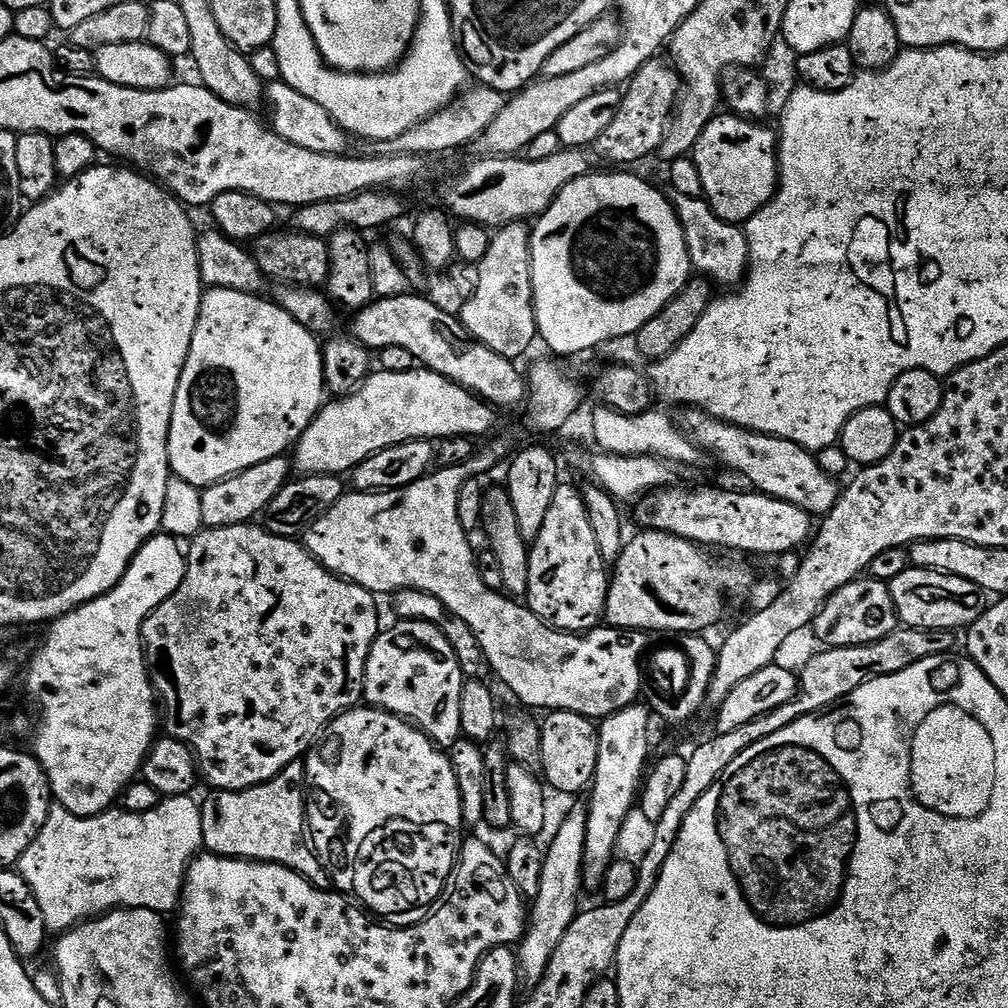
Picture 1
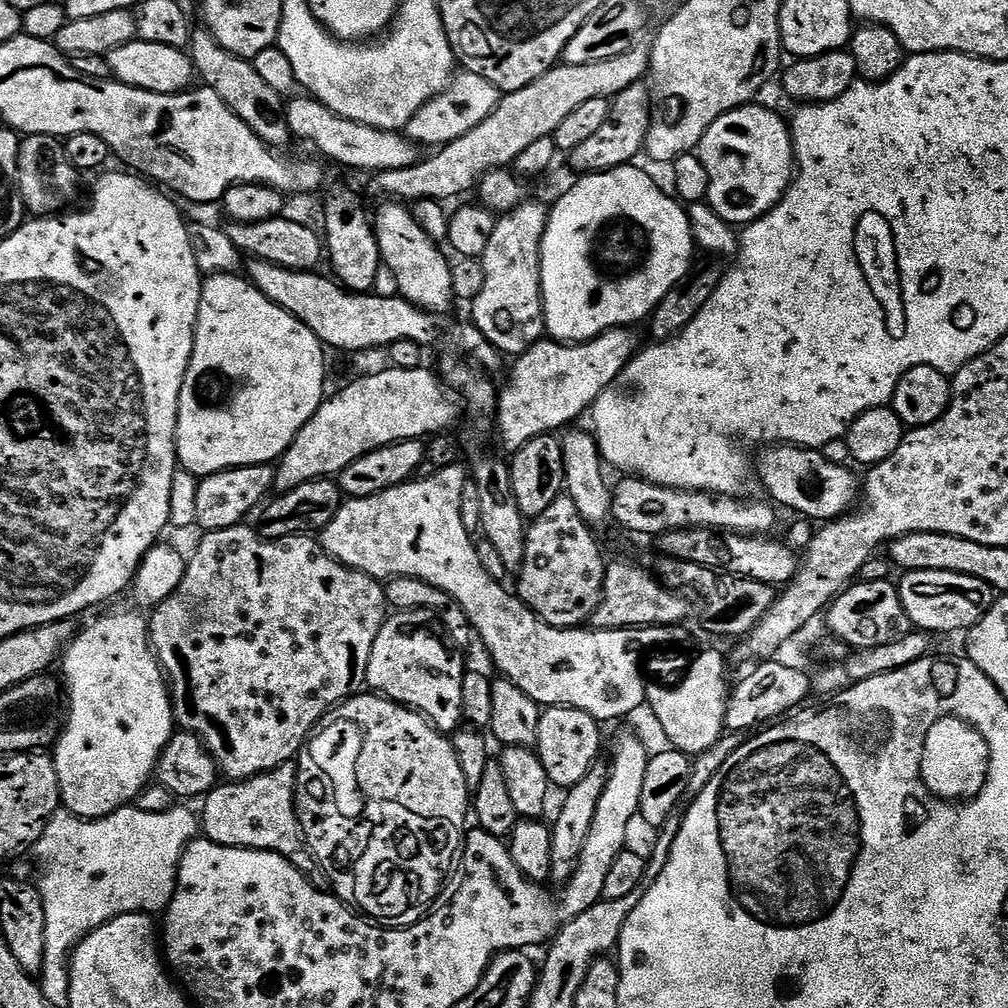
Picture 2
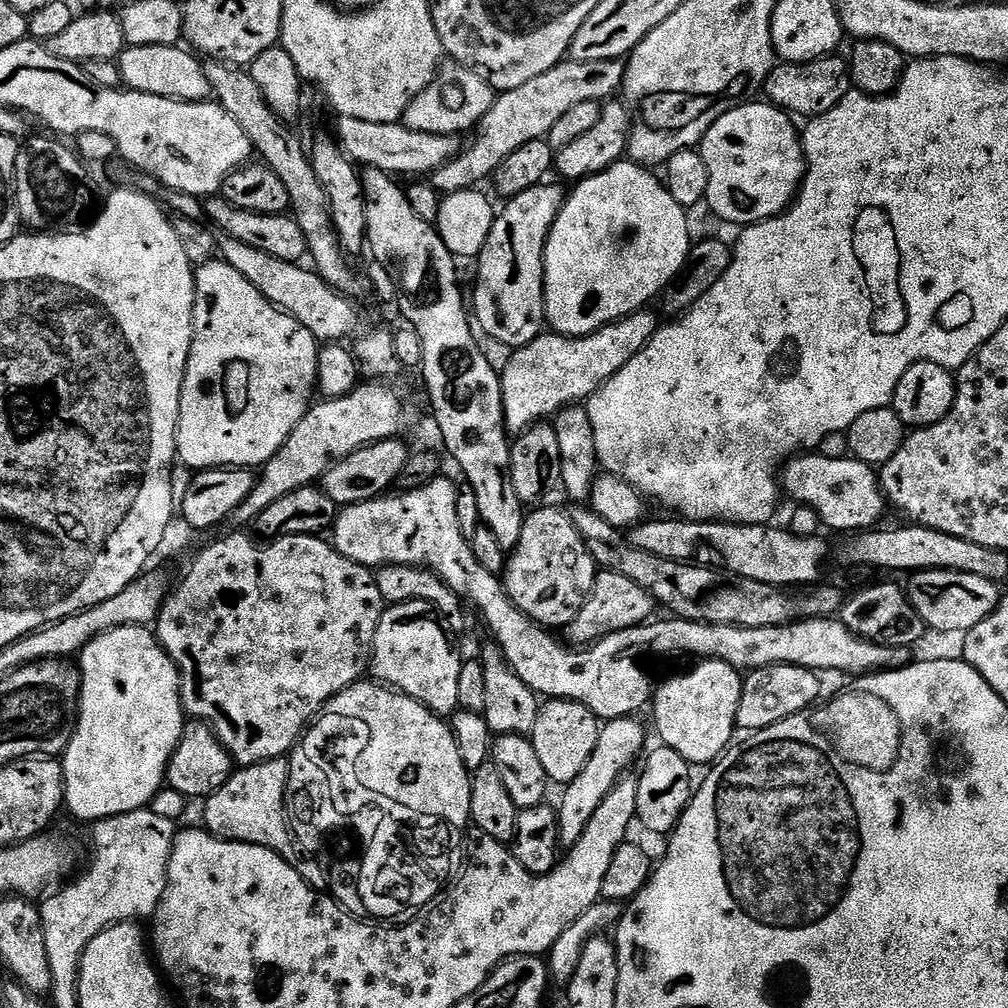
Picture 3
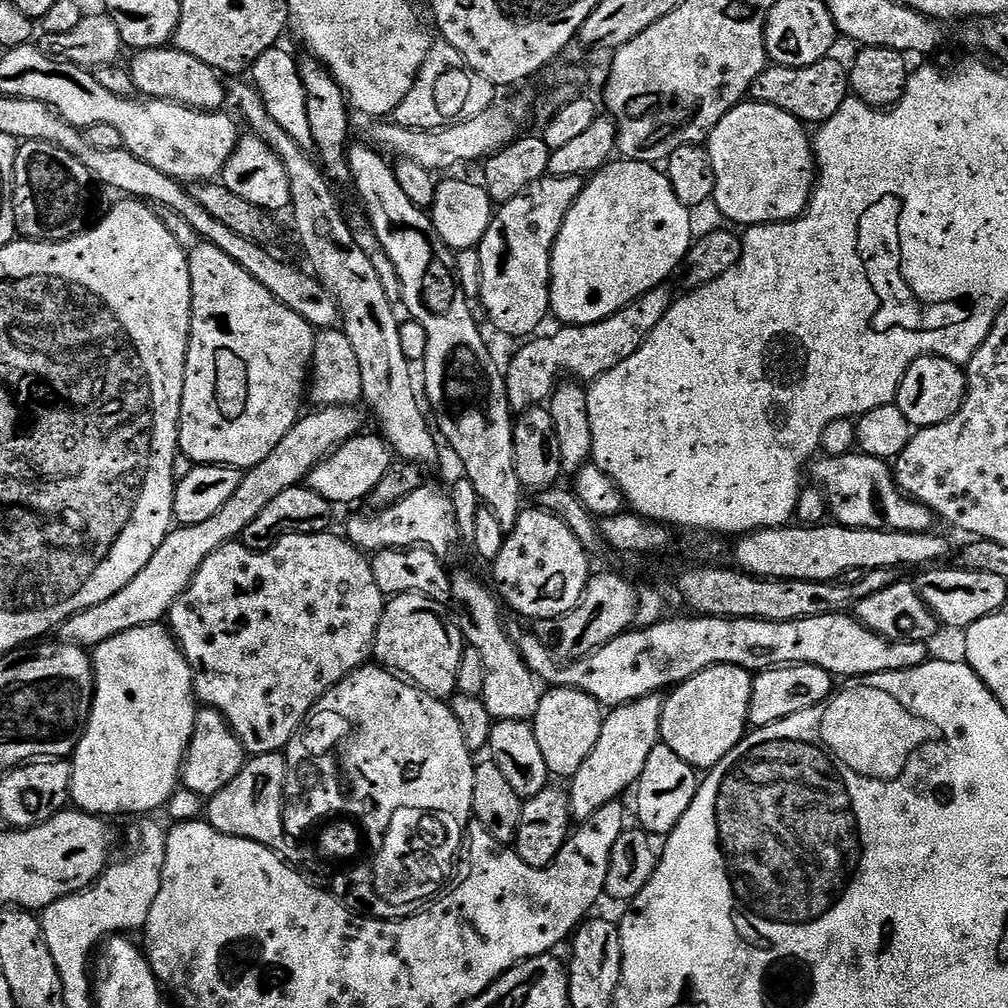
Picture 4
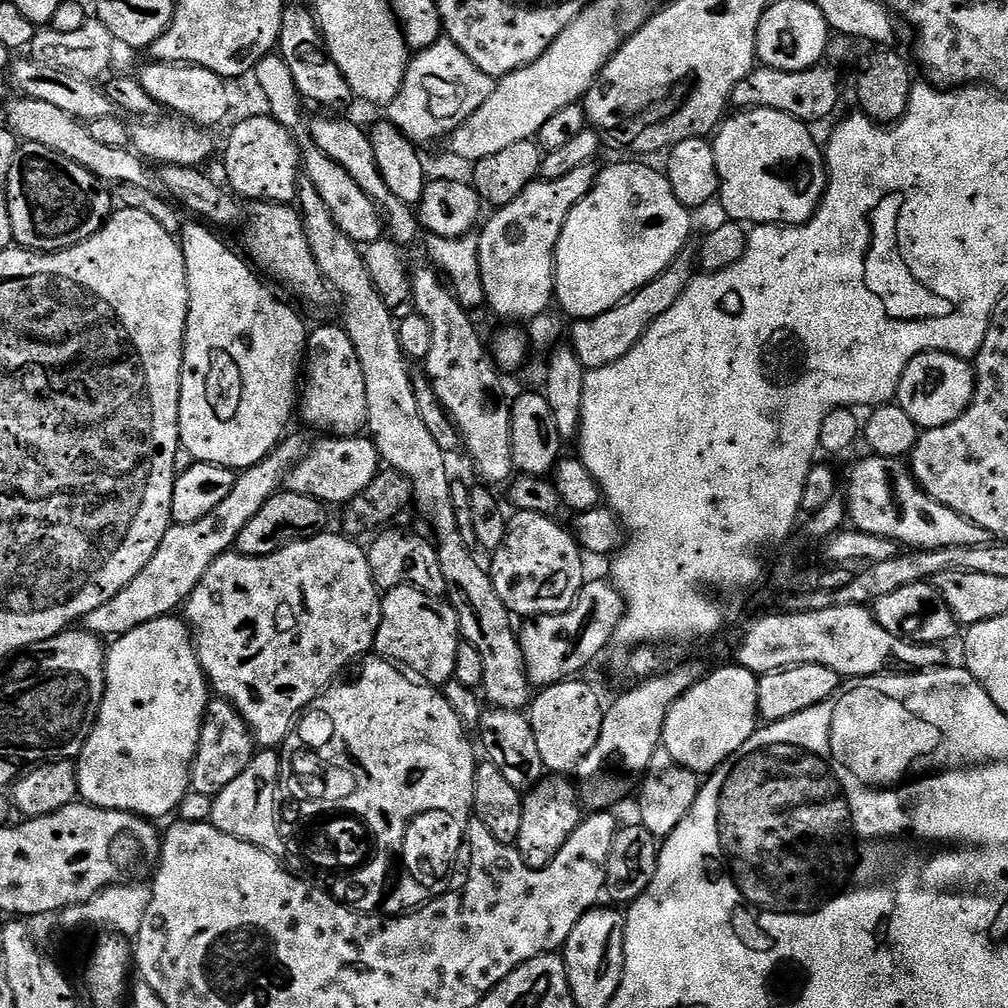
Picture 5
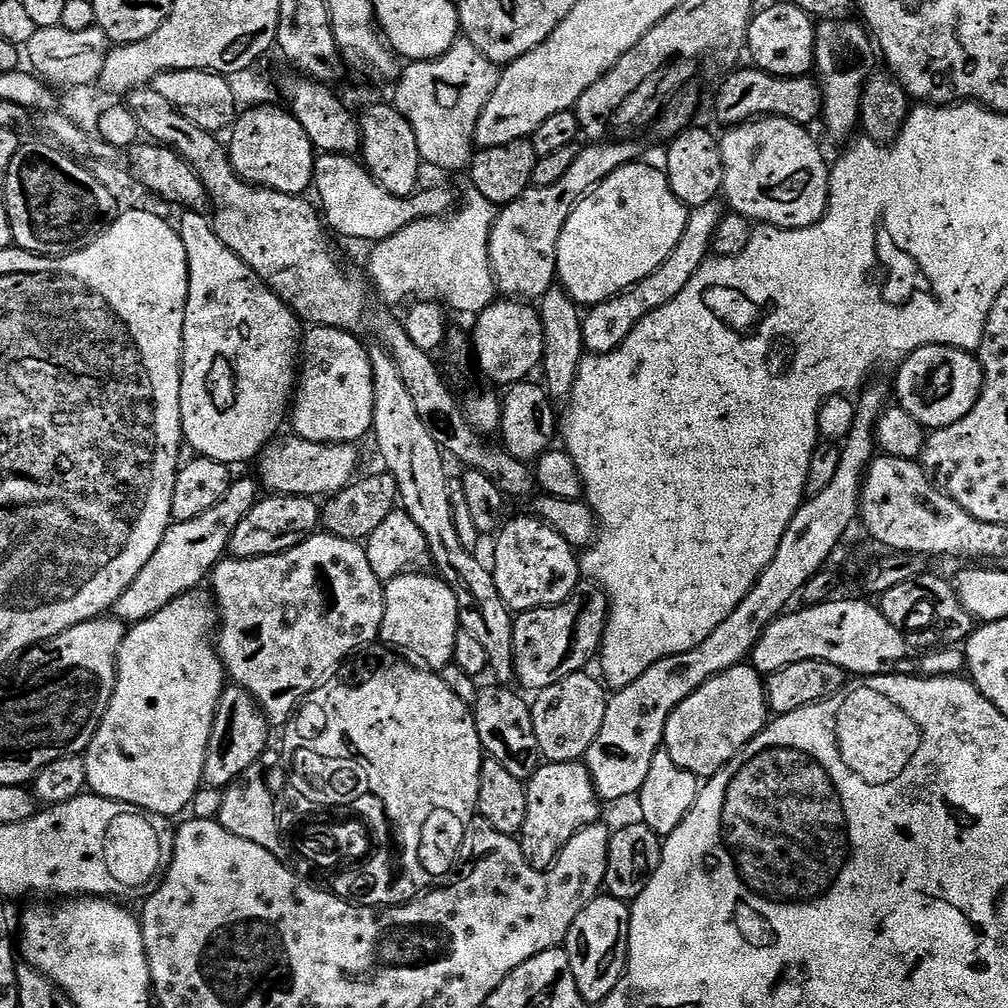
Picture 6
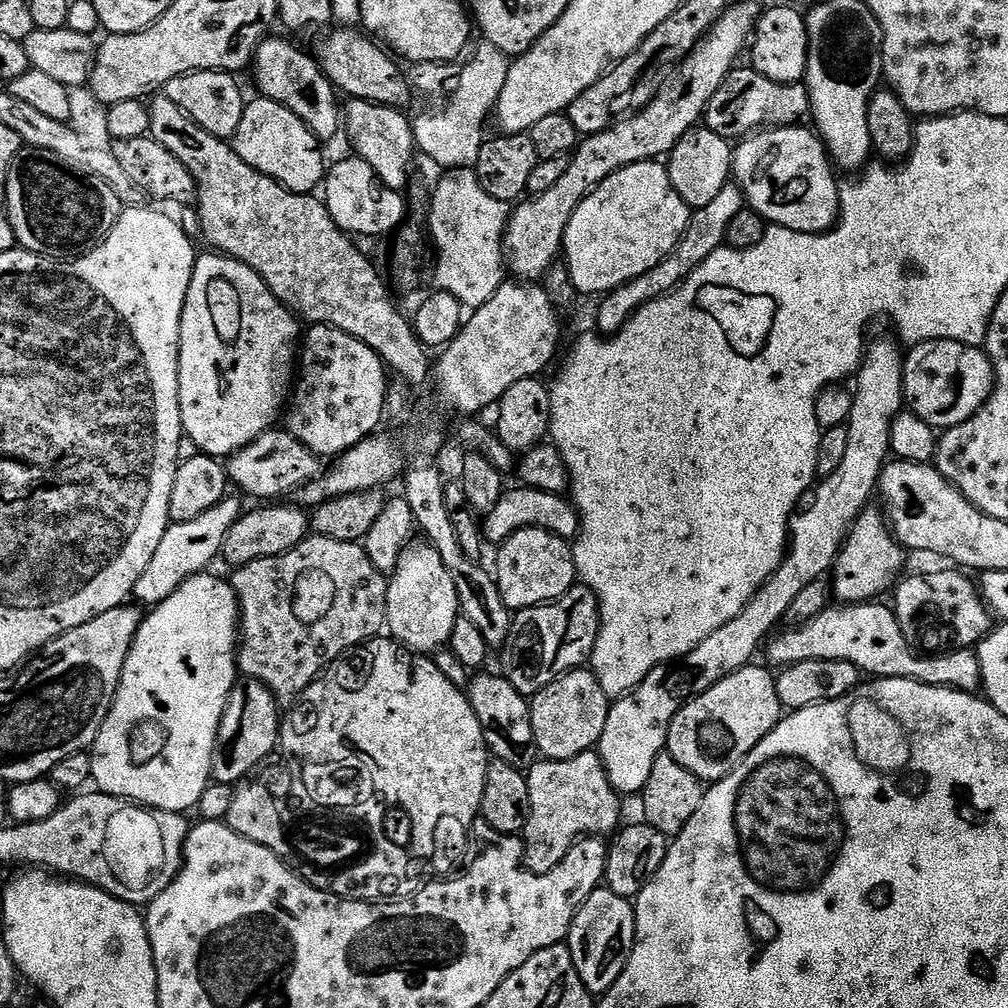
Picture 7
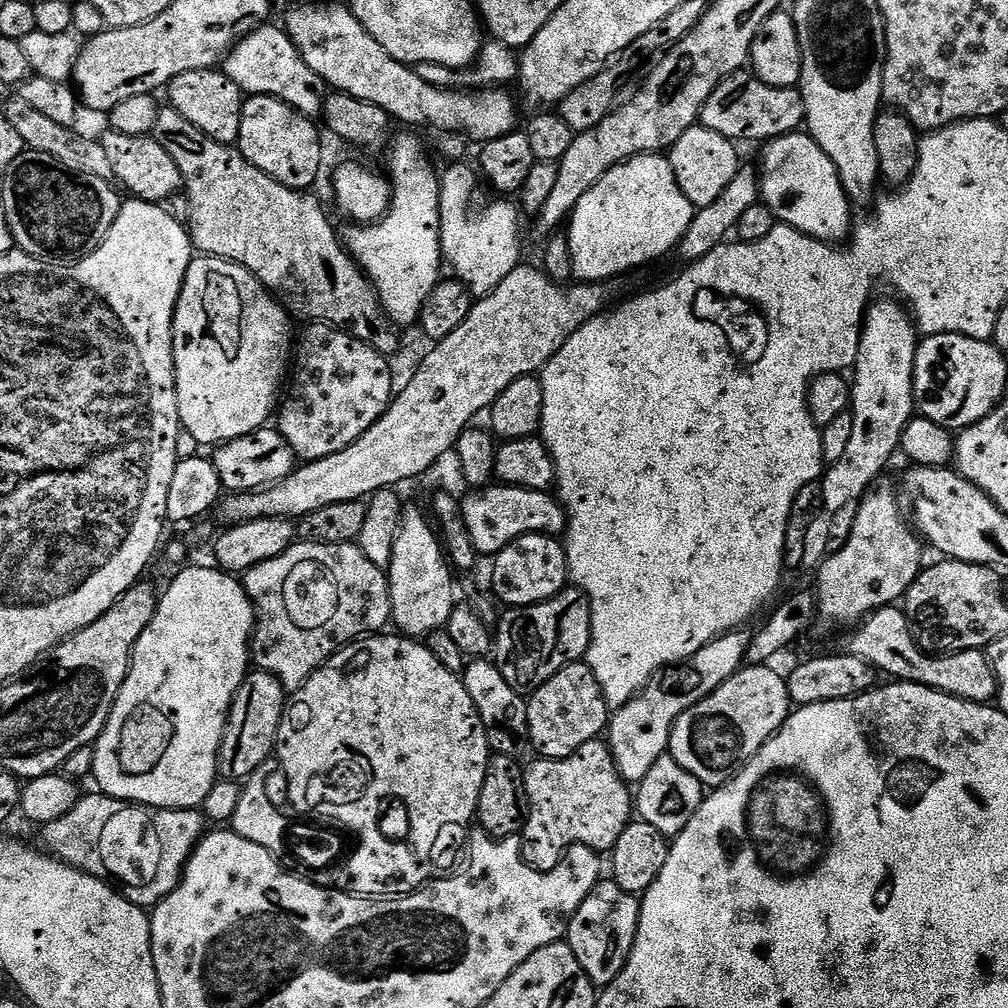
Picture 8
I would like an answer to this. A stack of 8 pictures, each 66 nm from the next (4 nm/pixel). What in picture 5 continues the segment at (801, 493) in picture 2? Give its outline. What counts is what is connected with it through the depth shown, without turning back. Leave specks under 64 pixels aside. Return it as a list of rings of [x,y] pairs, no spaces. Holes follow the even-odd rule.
[[[871,454],[865,457],[865,460],[858,461],[848,472],[846,516],[855,531],[893,540],[897,546],[903,546],[908,550],[934,550],[950,546],[978,546],[989,543],[990,537],[985,528],[962,518],[962,514],[950,510],[950,506],[942,506],[942,502],[930,498],[930,494],[926,494],[926,490],[922,490],[920,483],[912,477],[912,469],[903,459],[895,460]]]

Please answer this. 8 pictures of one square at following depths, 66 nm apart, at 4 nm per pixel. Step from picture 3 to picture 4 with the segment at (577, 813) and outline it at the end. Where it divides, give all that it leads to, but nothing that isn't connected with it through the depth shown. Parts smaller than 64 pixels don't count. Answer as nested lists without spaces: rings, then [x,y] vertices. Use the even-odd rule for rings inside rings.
[[[659,695],[643,696],[621,708],[611,709],[604,717],[602,734],[598,734],[598,743],[594,750],[578,766],[578,774],[570,777],[572,788],[567,789],[568,805],[572,811],[573,821],[588,820],[602,806],[619,801],[624,791],[635,789],[642,770],[646,770],[646,758],[650,750],[661,743],[660,719],[664,709],[664,700]]]

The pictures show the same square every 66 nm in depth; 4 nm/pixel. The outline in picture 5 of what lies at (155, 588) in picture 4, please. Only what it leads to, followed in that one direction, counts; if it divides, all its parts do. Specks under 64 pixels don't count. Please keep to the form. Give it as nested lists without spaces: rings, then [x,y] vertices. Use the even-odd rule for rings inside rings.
[[[285,435],[276,445],[276,449],[262,462],[243,469],[234,482],[234,490],[206,518],[198,518],[198,522],[189,524],[173,524],[166,530],[158,550],[154,550],[154,558],[142,566],[142,570],[110,602],[102,602],[98,610],[90,610],[82,621],[83,631],[101,638],[124,636],[130,630],[142,626],[146,622],[154,622],[163,616],[173,615],[184,601],[202,582],[202,574],[210,570],[210,566],[219,556],[223,556],[235,545],[238,534],[242,534],[242,526],[270,502],[275,492],[281,491],[289,469],[306,454],[306,443],[300,436]]]

